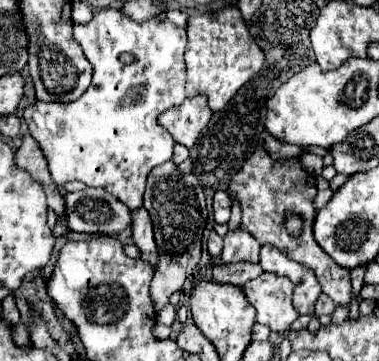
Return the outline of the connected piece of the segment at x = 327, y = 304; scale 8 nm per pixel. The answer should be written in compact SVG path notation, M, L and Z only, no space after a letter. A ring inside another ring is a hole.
M321 294L315 302L315 316L323 316L323 314L333 314L335 312L335 302L331 302L331 298L327 298L325 294Z

